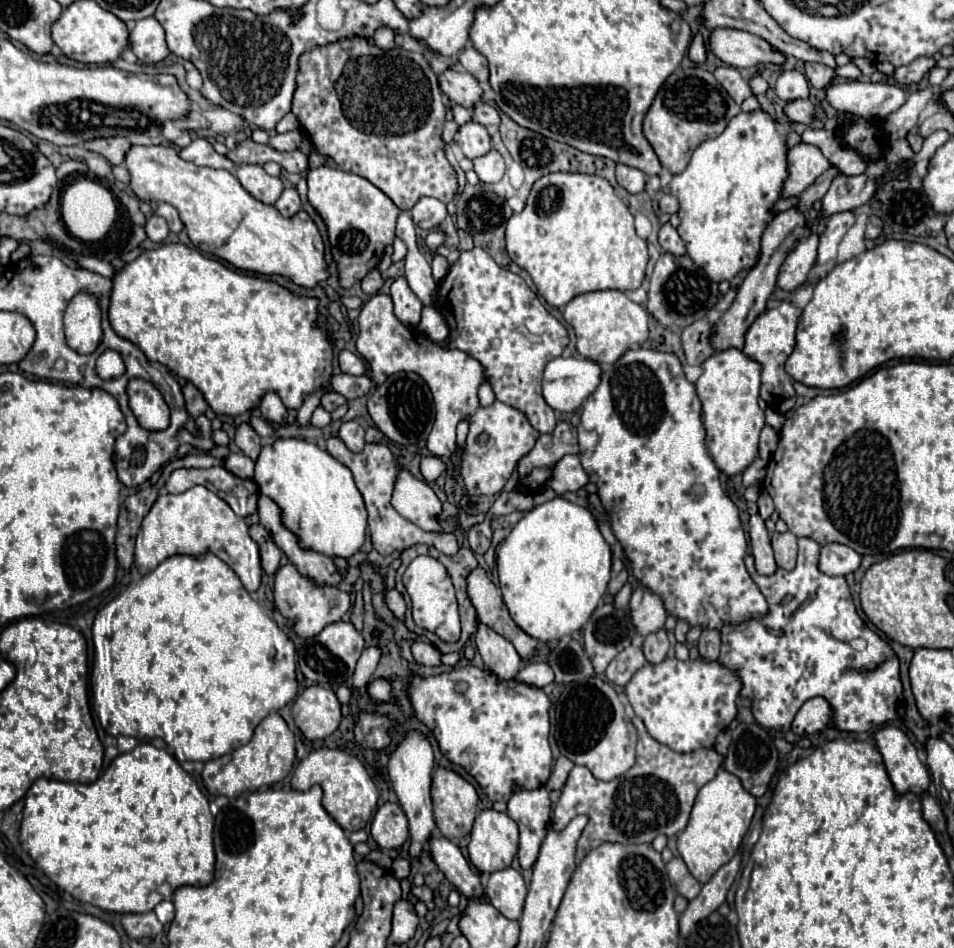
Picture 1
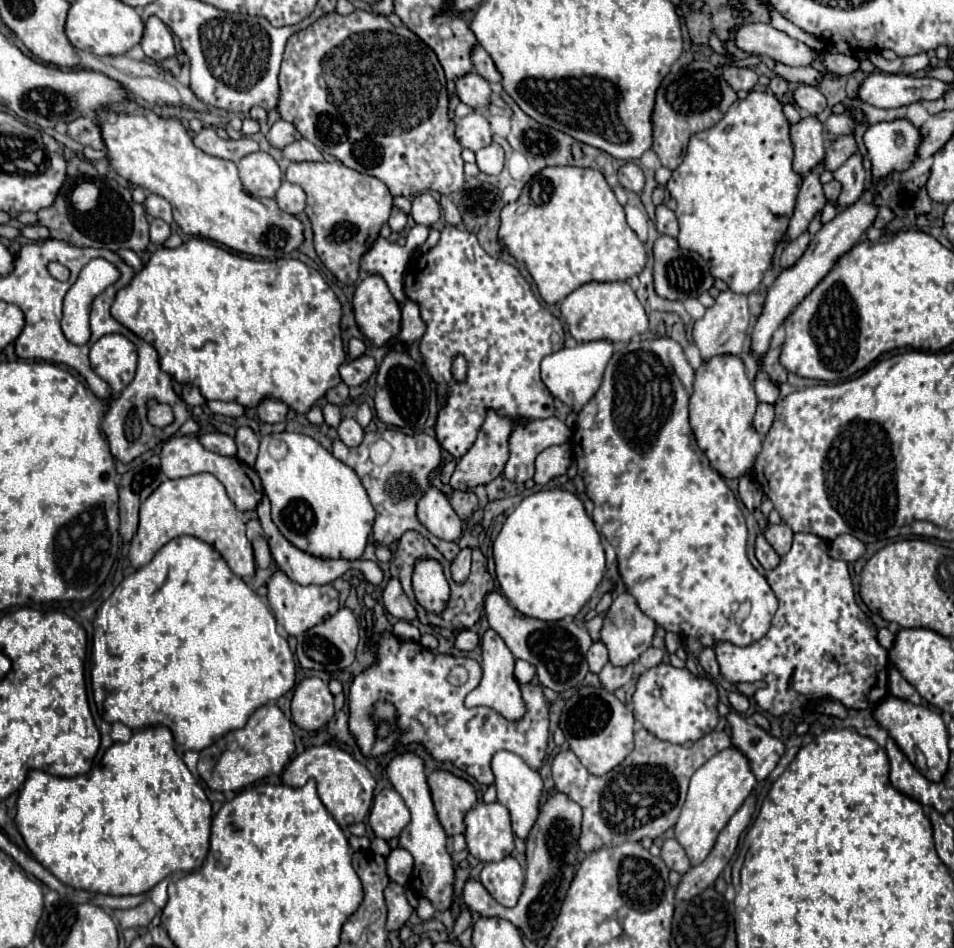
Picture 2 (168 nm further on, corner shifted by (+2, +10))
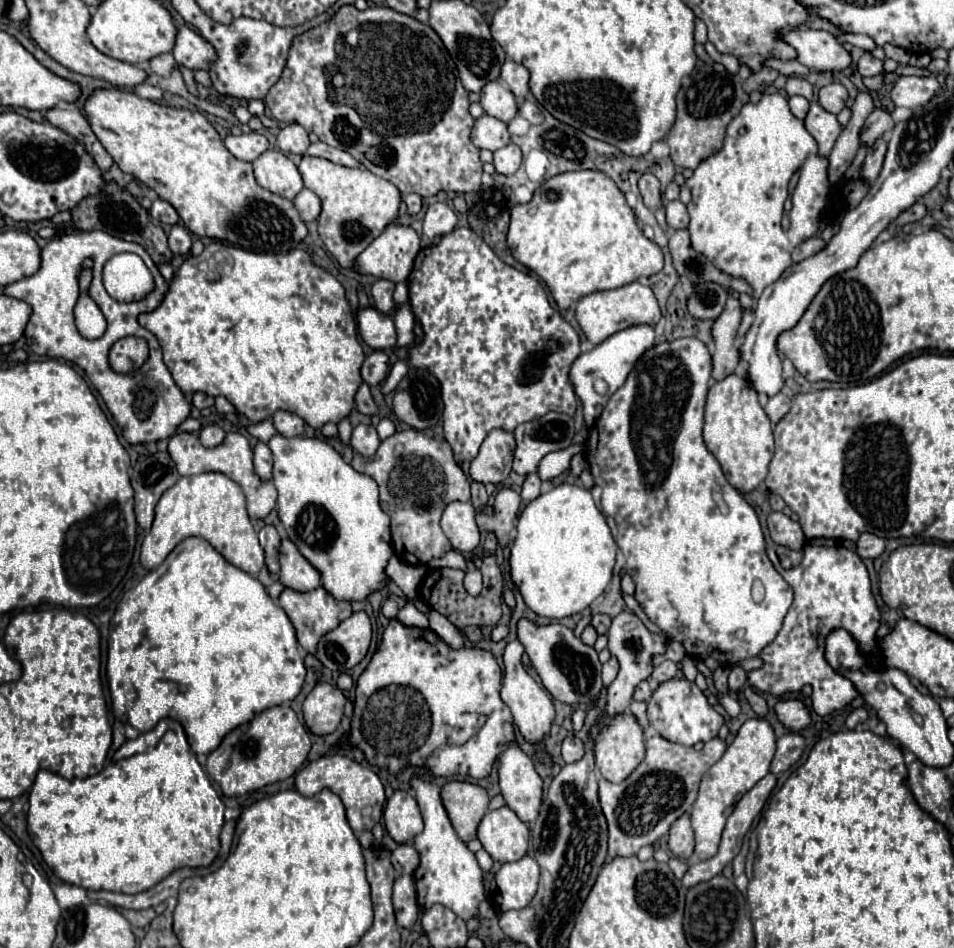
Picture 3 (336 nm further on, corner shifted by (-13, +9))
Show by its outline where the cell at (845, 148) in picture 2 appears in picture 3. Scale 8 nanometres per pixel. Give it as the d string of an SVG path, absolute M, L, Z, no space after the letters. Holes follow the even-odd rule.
M885 107L873 109L873 113L867 117L867 123L865 123L863 131L861 131L861 143L865 143L865 145L871 147L877 137L885 135L893 127L895 127L895 123L891 119L891 113Z

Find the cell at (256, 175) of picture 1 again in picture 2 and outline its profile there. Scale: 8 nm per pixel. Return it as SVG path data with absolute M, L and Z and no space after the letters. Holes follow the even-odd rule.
M254 152L238 162L244 188L258 198L274 198L282 184L282 172L276 160L266 152Z

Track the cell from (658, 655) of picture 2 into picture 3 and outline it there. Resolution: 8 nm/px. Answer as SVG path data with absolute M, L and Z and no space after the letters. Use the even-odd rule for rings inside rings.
M663 661L661 665L655 667L655 671L653 671L651 677L653 677L657 683L665 683L665 681L677 677L677 665L675 665L673 661Z

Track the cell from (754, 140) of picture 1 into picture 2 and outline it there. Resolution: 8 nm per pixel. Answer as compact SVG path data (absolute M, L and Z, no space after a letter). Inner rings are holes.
M752 90L748 98L736 100L718 124L690 138L682 164L672 172L666 184L670 196L678 202L680 246L698 252L708 262L710 274L724 280L728 288L738 294L750 294L762 284L764 272L772 266L776 244L784 238L794 212L802 176L792 170L792 142L788 132L790 124L776 96Z

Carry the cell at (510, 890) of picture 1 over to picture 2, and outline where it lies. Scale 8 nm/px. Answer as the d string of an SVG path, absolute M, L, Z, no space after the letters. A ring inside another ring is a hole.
M508 856L500 862L490 862L480 872L480 882L506 908L516 906L524 888L524 870L516 858Z

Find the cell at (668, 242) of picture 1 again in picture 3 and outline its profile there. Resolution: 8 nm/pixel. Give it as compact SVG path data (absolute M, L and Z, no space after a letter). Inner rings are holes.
M679 199L669 201L665 205L665 209L667 209L667 223L669 223L669 227L673 227L673 229L685 229L689 225L687 207Z

